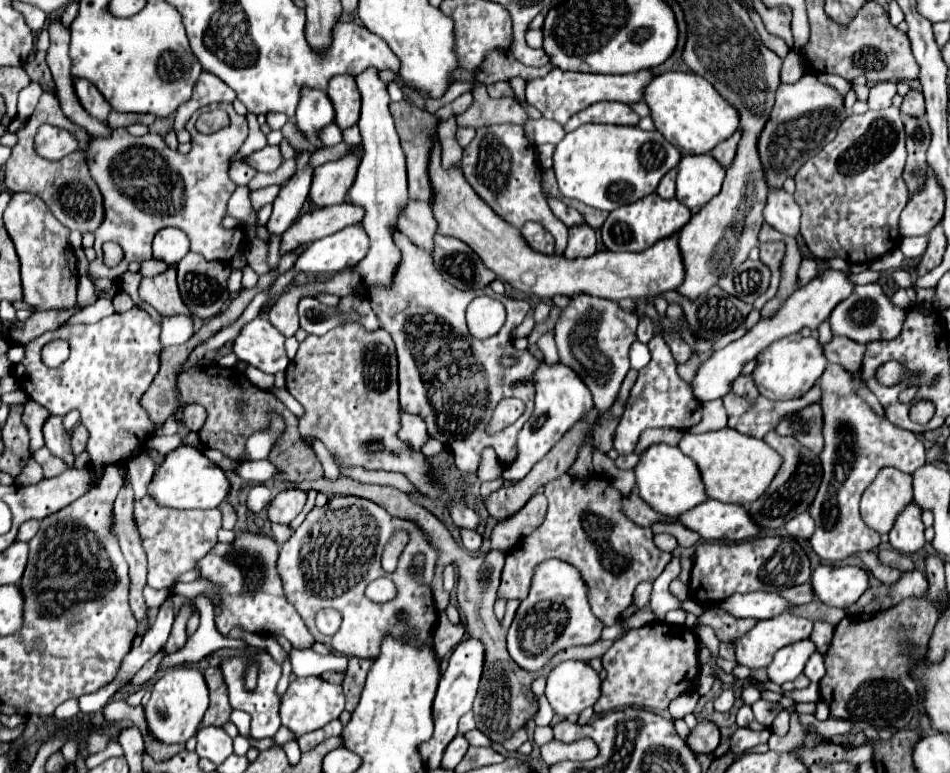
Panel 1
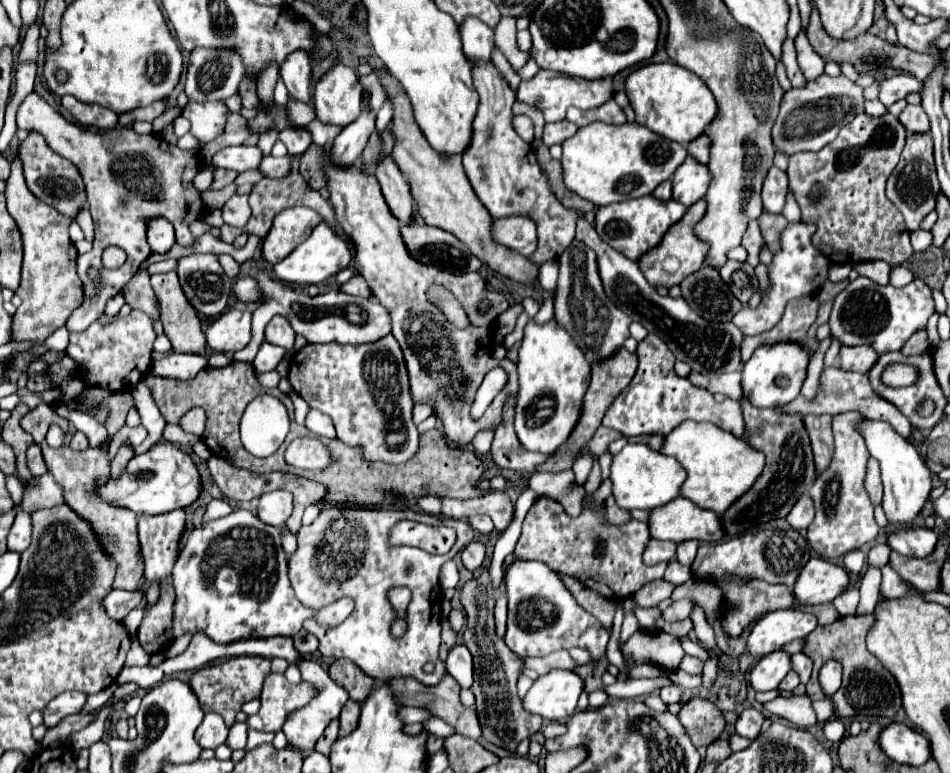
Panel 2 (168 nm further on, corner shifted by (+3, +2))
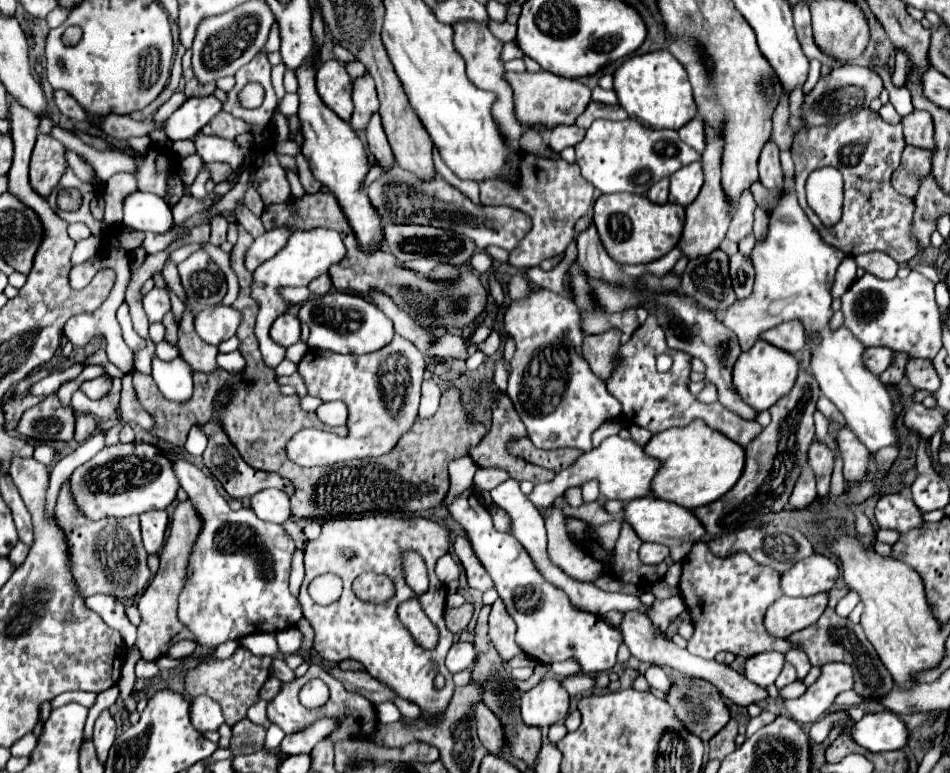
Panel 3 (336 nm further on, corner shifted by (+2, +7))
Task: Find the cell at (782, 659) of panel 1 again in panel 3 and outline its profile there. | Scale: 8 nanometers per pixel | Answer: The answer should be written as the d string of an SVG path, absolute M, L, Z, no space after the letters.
M765 652L765 654L755 654L747 658L745 664L745 678L751 680L757 686L769 686L777 680L779 672L783 670L785 656L779 652Z

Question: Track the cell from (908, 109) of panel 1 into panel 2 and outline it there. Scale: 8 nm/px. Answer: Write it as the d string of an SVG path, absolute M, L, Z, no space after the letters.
M908 105L900 113L900 123L910 131L910 133L928 133L930 131L930 121L928 115L920 105Z

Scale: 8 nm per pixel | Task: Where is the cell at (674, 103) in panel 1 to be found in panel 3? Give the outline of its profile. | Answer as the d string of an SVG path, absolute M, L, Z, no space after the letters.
M667 50L639 54L625 60L617 68L613 80L615 80L615 92L619 96L619 102L627 110L629 118L635 118L649 128L679 130L697 114L697 104L693 100L693 90L687 72L683 64Z

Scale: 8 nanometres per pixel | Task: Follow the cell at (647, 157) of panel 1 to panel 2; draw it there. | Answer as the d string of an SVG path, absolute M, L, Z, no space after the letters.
M592 123L578 129L574 137L564 141L562 149L566 187L580 197L592 201L596 207L652 195L652 191L662 181L670 179L678 165L682 165L688 157L684 145L656 135L638 123Z

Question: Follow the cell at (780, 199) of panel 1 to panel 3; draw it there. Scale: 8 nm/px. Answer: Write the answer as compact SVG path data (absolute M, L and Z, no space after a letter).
M769 140L761 152L759 158L759 180L769 190L781 190L783 188L783 174L779 164L779 148L773 140Z

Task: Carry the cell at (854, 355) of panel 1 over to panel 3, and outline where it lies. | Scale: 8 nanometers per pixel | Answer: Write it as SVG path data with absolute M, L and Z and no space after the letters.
M865 348L863 352L863 364L867 364L867 368L877 376L891 364L891 358L891 348Z

